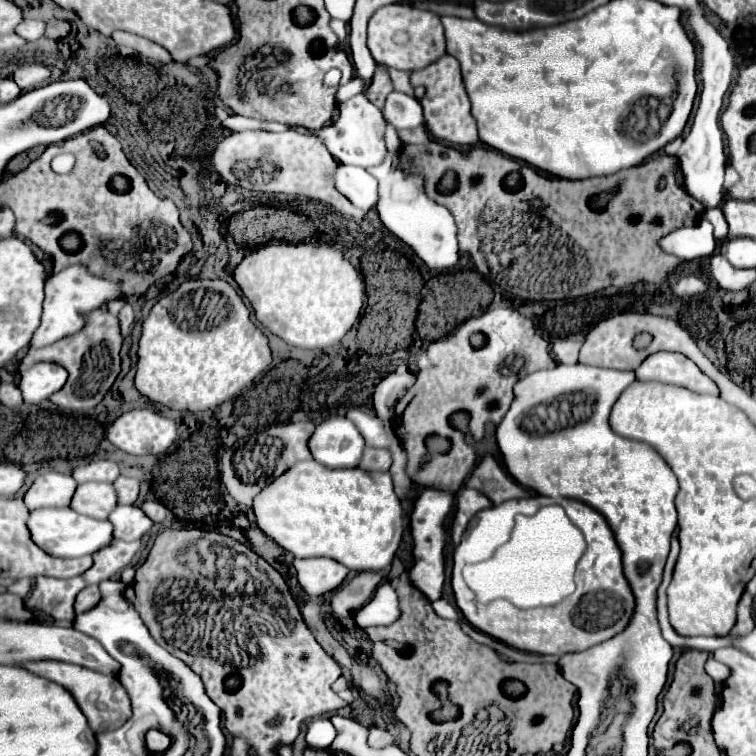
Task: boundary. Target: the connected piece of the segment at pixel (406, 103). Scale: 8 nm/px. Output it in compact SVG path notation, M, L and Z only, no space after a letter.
M399 91L389 93L389 97L385 101L383 117L387 123L393 123L397 129L411 129L411 127L424 125L423 111L419 100Z

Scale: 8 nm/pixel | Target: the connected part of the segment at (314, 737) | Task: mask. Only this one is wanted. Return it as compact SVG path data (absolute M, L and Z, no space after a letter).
M327 717L313 719L307 727L307 745L313 749L327 749L335 739L335 727Z

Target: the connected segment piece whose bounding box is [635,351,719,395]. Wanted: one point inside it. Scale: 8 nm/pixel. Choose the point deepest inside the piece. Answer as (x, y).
(673, 368)

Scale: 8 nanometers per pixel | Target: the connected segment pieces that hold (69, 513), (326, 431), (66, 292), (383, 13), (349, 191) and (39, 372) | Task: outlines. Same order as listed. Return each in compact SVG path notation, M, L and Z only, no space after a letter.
M43 507L43 509L29 511L27 529L31 531L31 539L35 541L35 545L55 557L91 555L113 539L113 527L109 521L97 521L85 515L79 515L71 507Z
M341 415L327 417L319 423L309 439L309 451L315 461L325 467L357 467L363 455L365 441L357 427Z
M83 265L67 267L65 271L53 275L53 285L47 285L41 325L31 339L31 347L43 347L43 345L49 345L51 341L55 343L55 341L59 341L67 335L77 333L85 325L85 319L83 319L85 311L99 309L101 305L107 305L109 301L115 301L115 299L121 299L121 297L123 295L119 293L119 289L113 281L91 275Z
M393 3L379 7L369 19L367 47L377 63L403 71L423 69L429 63L437 61L441 55L445 55L445 35L441 17L433 11L417 9L409 3Z
M339 165L333 173L333 185L363 211L369 211L377 205L377 179L361 167Z
M35 363L27 371L21 373L19 389L23 393L25 403L39 403L49 399L55 391L59 391L67 381L67 371L55 363Z

